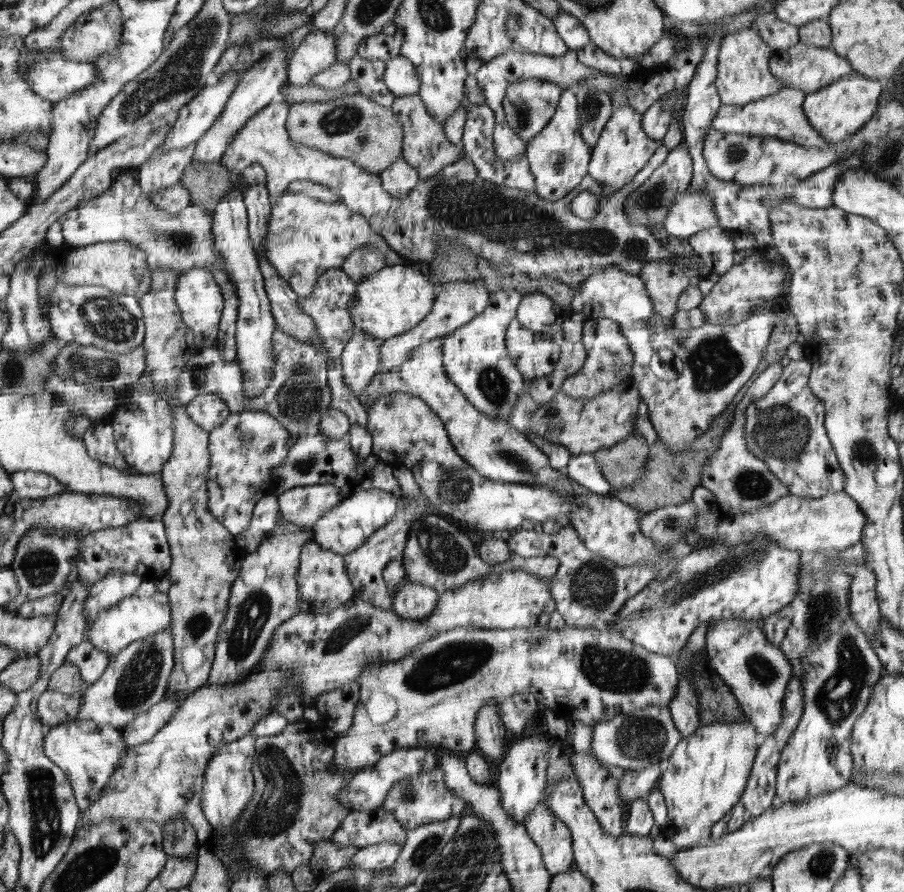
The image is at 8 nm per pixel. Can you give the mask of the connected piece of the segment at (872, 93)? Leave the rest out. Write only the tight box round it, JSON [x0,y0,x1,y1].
[803,72,885,143]

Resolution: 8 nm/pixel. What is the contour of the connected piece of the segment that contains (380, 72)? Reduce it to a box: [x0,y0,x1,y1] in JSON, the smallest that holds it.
[349,55,395,107]

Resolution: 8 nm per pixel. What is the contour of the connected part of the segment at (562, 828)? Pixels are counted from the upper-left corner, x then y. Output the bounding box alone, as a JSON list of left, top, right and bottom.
[524,796,574,876]

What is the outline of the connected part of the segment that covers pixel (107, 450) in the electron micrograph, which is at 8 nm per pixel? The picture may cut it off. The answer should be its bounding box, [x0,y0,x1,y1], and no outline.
[83,422,134,474]

